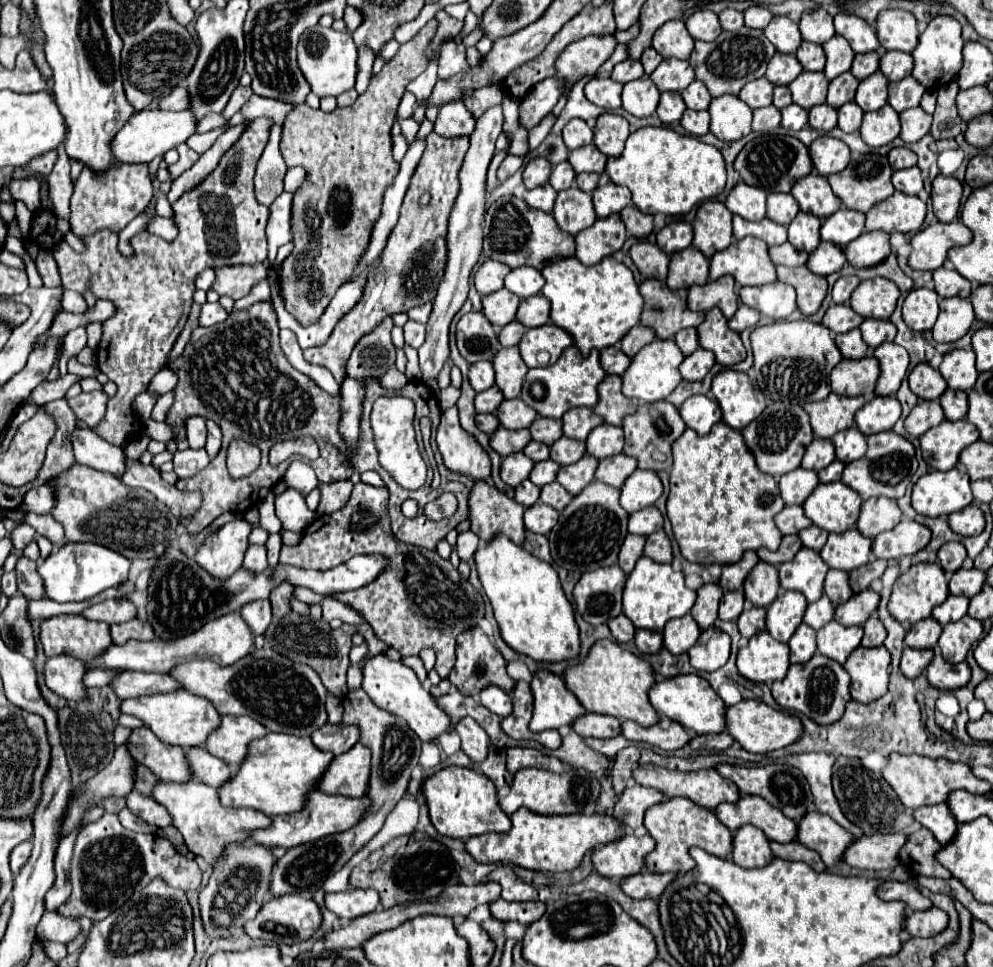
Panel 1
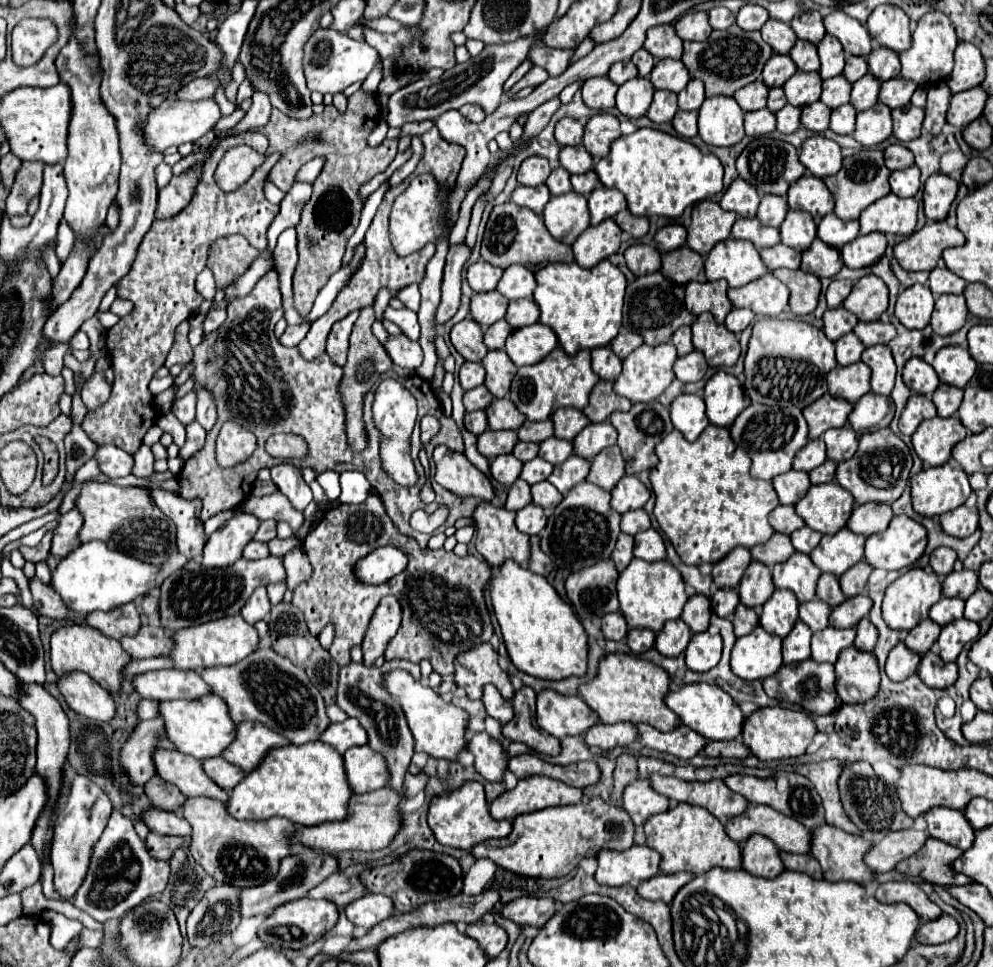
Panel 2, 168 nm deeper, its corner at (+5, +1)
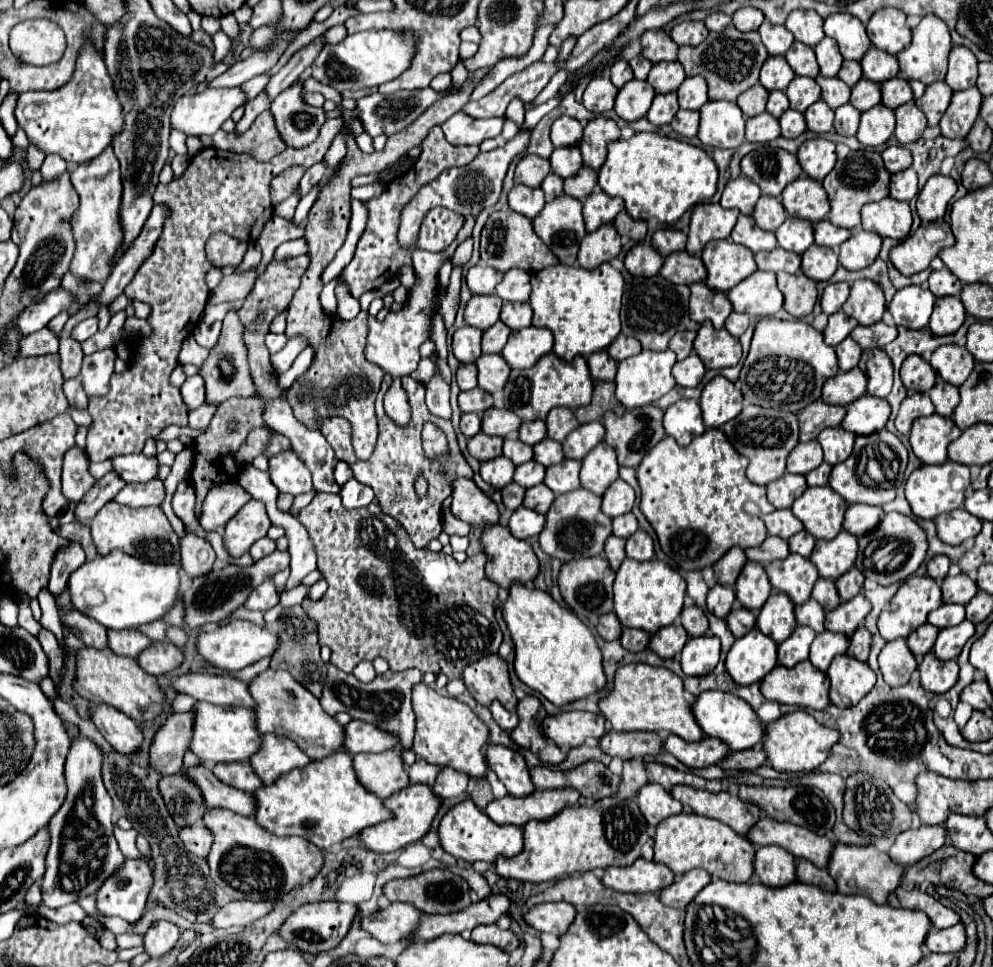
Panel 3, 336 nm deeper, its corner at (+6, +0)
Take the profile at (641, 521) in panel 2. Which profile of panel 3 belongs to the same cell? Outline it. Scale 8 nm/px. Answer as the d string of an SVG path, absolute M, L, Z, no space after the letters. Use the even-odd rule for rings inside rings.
M624 513L624 515L620 515L620 517L614 517L612 519L612 527L614 527L614 535L616 537L630 537L632 533L636 533L638 531L638 521L636 521L636 517L634 517L634 513Z

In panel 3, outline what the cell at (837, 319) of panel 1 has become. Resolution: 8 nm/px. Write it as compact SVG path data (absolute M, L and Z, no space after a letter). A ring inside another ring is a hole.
M838 311L838 313L830 315L830 319L828 319L828 327L824 329L824 341L826 341L828 345L836 347L840 341L844 341L844 339L850 335L850 331L852 331L856 325L858 325L858 323L856 323L854 319L850 319L850 317L844 315L842 311Z

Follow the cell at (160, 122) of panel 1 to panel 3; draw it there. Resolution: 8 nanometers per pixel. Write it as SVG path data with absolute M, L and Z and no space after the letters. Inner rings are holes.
M238 87L232 89L202 89L180 97L172 111L172 129L188 137L216 133L246 97Z

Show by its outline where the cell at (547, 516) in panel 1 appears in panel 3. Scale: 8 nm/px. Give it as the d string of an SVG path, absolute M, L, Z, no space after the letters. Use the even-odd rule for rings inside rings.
M522 505L512 513L508 527L518 539L530 539L530 537L536 537L544 529L544 523L546 523L544 515Z

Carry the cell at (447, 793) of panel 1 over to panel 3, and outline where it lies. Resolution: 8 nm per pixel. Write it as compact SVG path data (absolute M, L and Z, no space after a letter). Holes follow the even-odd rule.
M464 799L458 805L454 805L438 825L438 835L440 835L440 845L446 853L464 859L464 861L488 861L494 863L498 855L514 857L516 853L522 851L522 831L516 825L498 825L494 823L486 813L482 813L472 799Z

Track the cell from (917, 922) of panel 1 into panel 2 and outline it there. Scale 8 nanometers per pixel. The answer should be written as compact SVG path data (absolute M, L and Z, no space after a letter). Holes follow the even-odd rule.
M943 914L941 920L933 920L927 924L921 924L917 930L915 940L921 944L943 944L953 940L959 934L959 924L955 918Z

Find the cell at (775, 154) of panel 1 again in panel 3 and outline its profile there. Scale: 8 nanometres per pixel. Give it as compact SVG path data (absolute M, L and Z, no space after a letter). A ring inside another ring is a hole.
M762 145L748 153L740 167L742 173L762 189L762 195L770 197L780 197L784 187L802 175L796 155L770 145Z

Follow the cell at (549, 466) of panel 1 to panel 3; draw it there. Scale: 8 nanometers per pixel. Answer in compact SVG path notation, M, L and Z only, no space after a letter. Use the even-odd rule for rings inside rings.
M528 461L528 463L522 463L516 467L516 473L514 473L514 481L522 487L534 487L538 483L544 481L544 475L546 475L546 469L544 465L536 463L536 461Z

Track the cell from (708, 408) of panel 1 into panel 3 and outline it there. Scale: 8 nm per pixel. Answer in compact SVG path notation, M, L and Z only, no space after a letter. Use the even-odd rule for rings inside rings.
M680 399L670 405L664 413L664 429L666 435L674 437L678 445L688 445L694 435L704 433L704 421L698 401L694 399Z

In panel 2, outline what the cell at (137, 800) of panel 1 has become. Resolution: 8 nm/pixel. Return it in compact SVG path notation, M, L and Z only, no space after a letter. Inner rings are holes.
M149 810L145 812L145 824L149 826L149 830L159 832L159 834L167 834L167 836L181 836L185 840L191 838L191 824L181 816L173 814L173 812L165 812L165 810Z

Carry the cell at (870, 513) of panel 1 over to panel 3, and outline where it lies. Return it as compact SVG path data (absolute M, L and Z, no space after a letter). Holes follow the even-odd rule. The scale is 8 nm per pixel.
M848 505L846 517L844 517L844 529L848 533L854 533L856 537L862 537L864 533L876 529L876 525L882 521L884 511L876 505Z

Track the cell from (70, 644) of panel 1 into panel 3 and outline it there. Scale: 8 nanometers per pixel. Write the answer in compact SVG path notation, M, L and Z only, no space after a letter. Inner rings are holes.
M82 647L76 653L76 679L74 679L74 691L88 699L90 703L108 703L116 707L118 711L126 713L134 721L146 721L154 719L162 707L158 705L162 701L162 693L156 685L156 679L146 673L136 659L132 657L116 657L112 649L92 649Z

